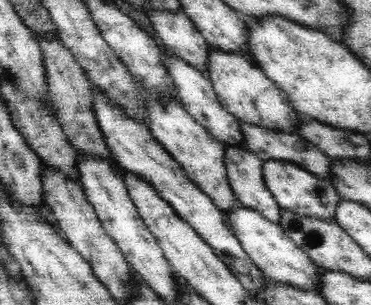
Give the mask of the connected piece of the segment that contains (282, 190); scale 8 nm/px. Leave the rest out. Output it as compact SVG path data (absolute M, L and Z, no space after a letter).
M273 160L263 162L263 176L265 177L265 186L269 188L283 211L303 217L335 220L336 222L336 207L341 199L337 190L330 183L318 179L315 175L309 174L309 171L304 171L295 164Z

